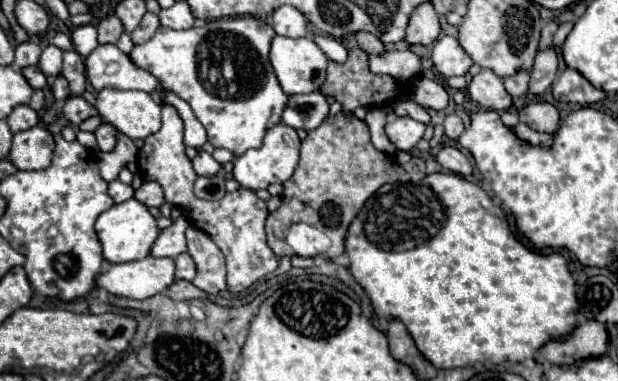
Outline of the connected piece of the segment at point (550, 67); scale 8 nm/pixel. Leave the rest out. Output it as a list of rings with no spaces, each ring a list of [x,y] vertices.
[[[545,50],[537,52],[535,64],[531,70],[531,82],[529,82],[529,92],[531,94],[543,94],[549,86],[553,86],[557,78],[557,54],[555,50]]]

